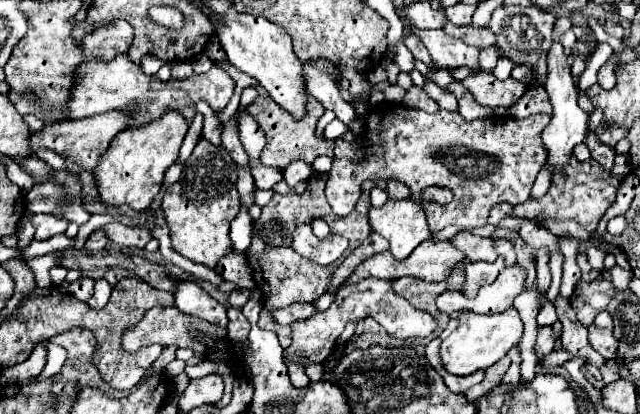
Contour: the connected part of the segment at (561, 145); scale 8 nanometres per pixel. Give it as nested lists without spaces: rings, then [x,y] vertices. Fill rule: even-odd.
[[[557,17],[555,27],[553,27],[553,45],[547,53],[547,79],[545,79],[545,91],[549,95],[549,101],[553,105],[553,117],[549,125],[543,129],[543,147],[547,151],[545,159],[545,169],[551,171],[551,175],[561,173],[567,167],[567,161],[573,157],[573,147],[583,143],[587,137],[587,127],[589,127],[589,115],[579,107],[577,103],[577,91],[571,79],[571,67],[567,63],[567,57],[563,53],[561,37],[571,29],[571,23],[567,17]]]

